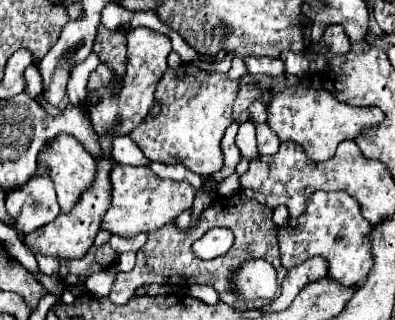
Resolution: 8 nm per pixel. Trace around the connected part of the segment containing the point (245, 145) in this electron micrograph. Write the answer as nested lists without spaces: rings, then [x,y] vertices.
[[[245,121],[239,127],[239,133],[235,137],[235,143],[237,143],[237,147],[239,147],[239,151],[241,151],[243,157],[247,157],[247,159],[259,157],[257,143],[255,143],[255,125],[251,121]]]

